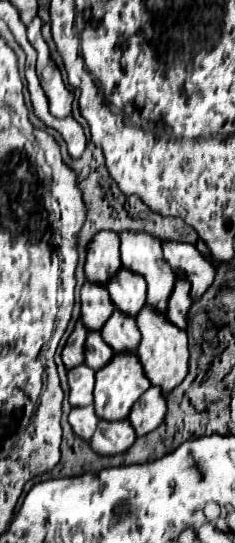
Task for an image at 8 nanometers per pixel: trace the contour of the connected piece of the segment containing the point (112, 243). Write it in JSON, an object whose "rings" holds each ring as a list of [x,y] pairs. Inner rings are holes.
{"rings":[[[107,230],[99,232],[87,248],[87,262],[85,262],[87,282],[107,286],[107,282],[119,272],[119,266],[121,266],[119,236]]]}

